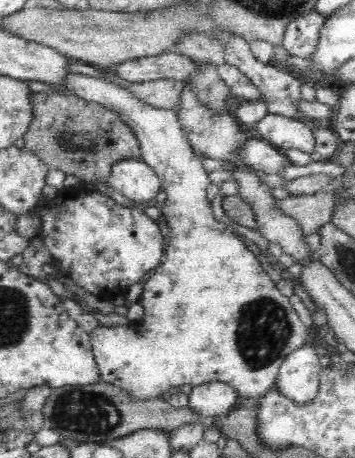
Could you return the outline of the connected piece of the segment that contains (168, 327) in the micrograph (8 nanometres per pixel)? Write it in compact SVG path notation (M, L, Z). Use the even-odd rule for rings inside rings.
M75 72L67 73L66 76L63 77L63 80L57 85L49 85L49 82L21 82L22 84L26 84L32 94L51 91L65 95L73 94L84 100L104 105L121 114L120 117L131 126L133 133L136 134L137 139L139 140L142 160L157 173L157 176L161 179L162 189L167 192L167 198L165 199L167 206L162 209L162 212L165 213L165 216L167 217L167 224L169 228L171 228L171 233L169 234L169 242L163 245L163 254L161 262L159 262L160 266L155 270L155 274L147 280L142 294L137 301L142 305L144 311L144 315L141 318L141 324L137 326L134 333L129 333L125 329L116 329L114 327L103 325L98 326L90 333L90 343L92 344L92 350L102 380L130 392L135 398L140 398L141 400L159 397L164 392L167 392L172 386L176 389L183 384L190 384L194 387L215 380L225 381L227 384L233 385L233 388L236 388L237 394L245 399L259 396L259 394L266 394L269 388L274 387L274 381L277 379L279 368L286 360L287 356L298 349L307 346L305 338L307 338L308 327L303 325L303 322L299 319L297 312L289 303L289 297L285 296L284 293L276 287L276 282L269 276L269 274L267 274L267 272L265 272L266 263L259 254L256 246L247 241L243 236L239 235L239 233L235 232L231 226L227 226L227 224L215 220L213 210L211 210L211 202L207 202L207 186L209 186L210 183L209 173L205 170L202 159L199 158L199 156L195 154L195 151L193 151L193 148L187 144L188 141L183 135L181 125L177 122L175 111L165 108L154 108L153 106L147 105L144 101L137 99L125 88L101 80L101 78L93 78L93 76L85 76L85 74L75 74Z

